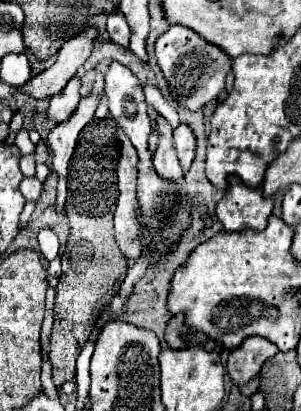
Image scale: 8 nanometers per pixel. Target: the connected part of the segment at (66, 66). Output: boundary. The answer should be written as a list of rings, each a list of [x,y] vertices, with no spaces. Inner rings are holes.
[[[96,26],[82,30],[78,36],[62,44],[54,58],[54,64],[50,64],[44,72],[30,78],[24,86],[16,90],[36,100],[48,100],[50,96],[58,94],[66,86],[66,82],[76,74],[76,70],[90,58],[96,38],[98,38]]]

